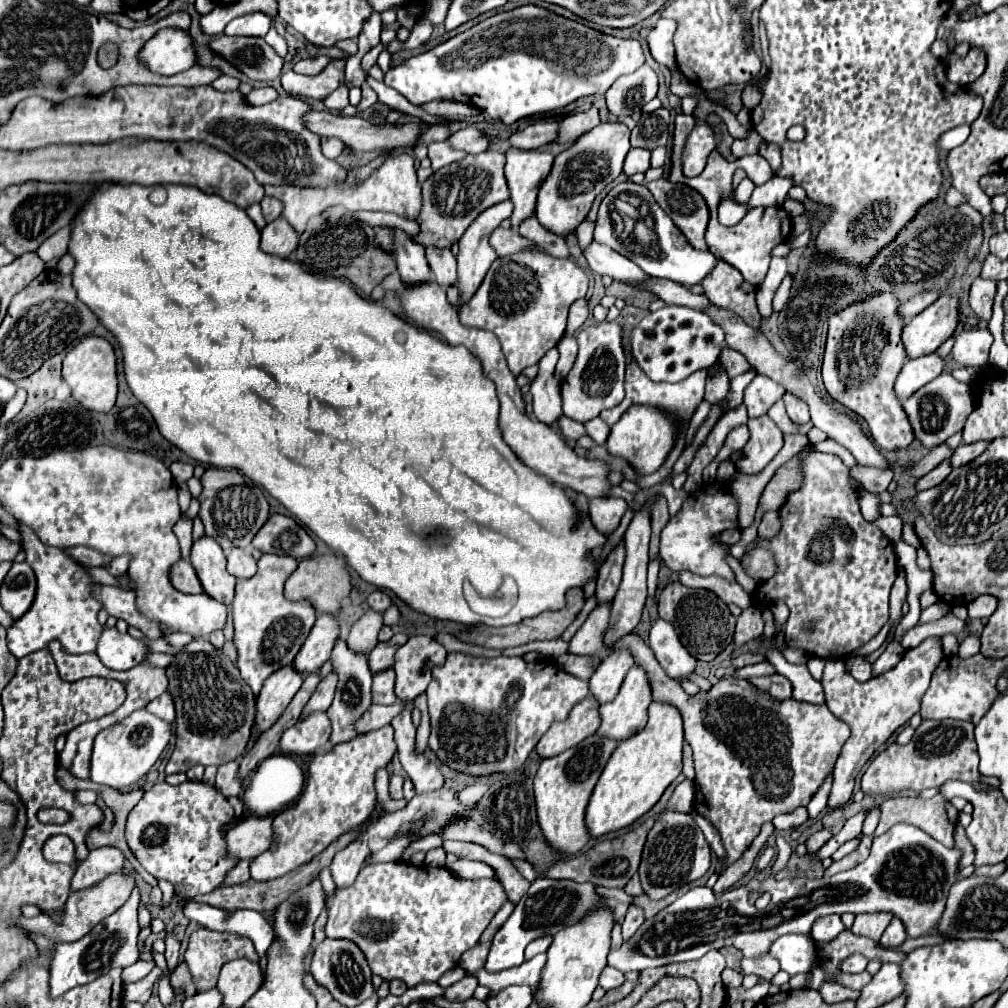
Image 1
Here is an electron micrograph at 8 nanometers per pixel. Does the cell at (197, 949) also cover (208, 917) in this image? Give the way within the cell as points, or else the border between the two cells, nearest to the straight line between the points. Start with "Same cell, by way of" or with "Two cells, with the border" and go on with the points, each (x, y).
Two cells, with the border (201, 927), (249, 938), (254, 943), (256, 952), (260, 955), (259, 964)

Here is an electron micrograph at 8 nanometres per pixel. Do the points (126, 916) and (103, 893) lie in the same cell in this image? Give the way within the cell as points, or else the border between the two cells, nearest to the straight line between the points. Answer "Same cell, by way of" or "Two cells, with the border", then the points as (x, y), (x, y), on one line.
Two cells, with the border (88, 934), (106, 916), (111, 916), (118, 908), (121, 908), (122, 904), (131, 896), (132, 890), (135, 887)

